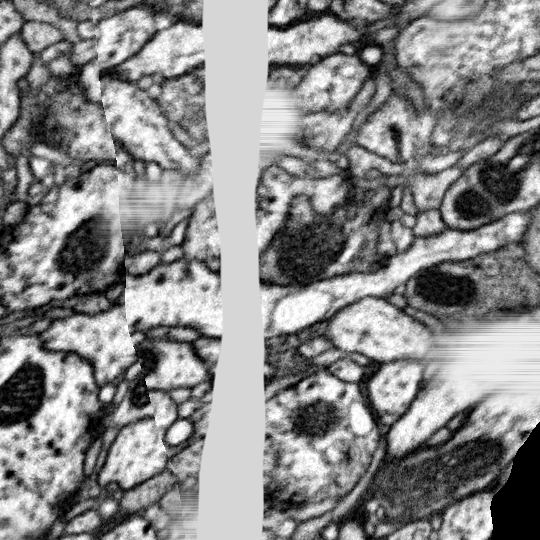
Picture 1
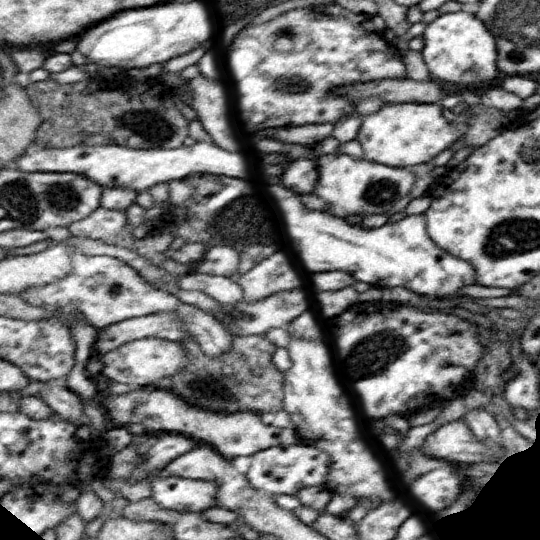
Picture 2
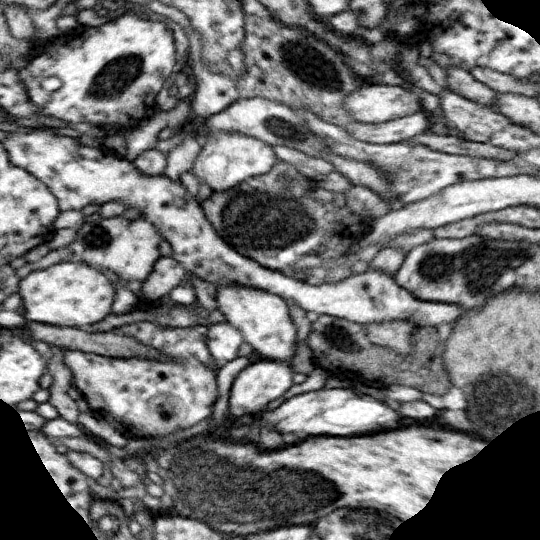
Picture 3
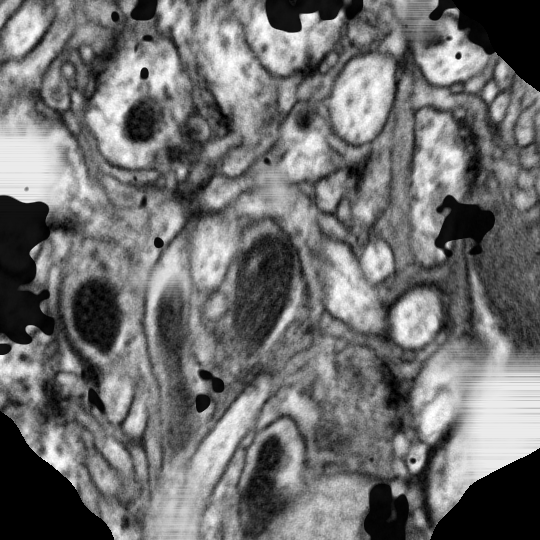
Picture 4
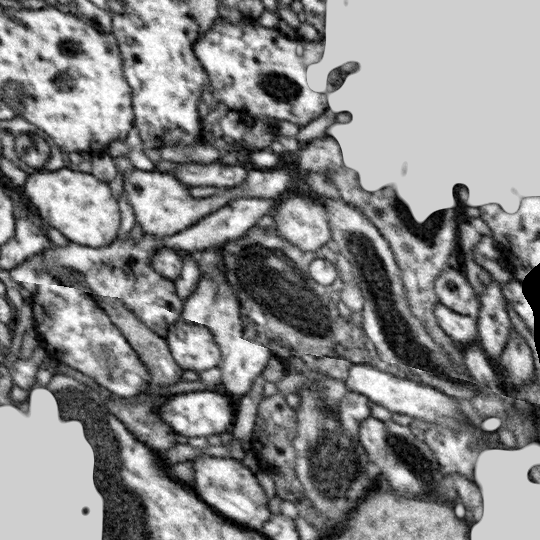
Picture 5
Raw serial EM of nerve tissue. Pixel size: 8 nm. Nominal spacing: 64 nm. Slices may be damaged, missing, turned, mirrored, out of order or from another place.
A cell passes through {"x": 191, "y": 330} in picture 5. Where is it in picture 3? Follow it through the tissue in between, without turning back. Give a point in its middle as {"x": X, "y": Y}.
{"x": 223, "y": 342}

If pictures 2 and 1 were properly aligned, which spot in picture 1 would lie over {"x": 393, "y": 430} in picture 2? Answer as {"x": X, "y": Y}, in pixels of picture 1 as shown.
{"x": 30, "y": 191}

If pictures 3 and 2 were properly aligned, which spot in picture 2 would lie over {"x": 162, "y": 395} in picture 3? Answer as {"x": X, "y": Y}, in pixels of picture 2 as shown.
{"x": 291, "y": 53}

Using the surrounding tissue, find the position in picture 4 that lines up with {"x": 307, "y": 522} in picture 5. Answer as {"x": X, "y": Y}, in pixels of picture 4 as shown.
{"x": 391, "y": 459}

